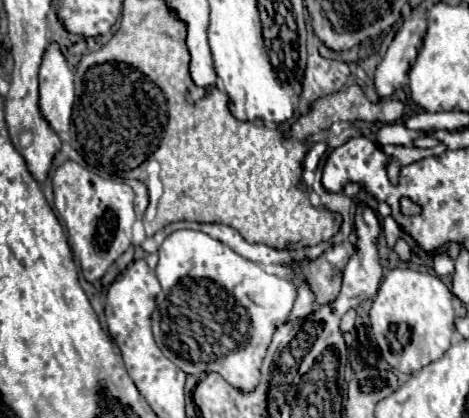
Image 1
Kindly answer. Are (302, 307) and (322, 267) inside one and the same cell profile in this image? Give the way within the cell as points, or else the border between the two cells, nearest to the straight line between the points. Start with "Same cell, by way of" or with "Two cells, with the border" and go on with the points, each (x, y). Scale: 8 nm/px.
Two cells, with the border (303, 281), (308, 282), (312, 286), (312, 289), (314, 290), (316, 296), (316, 303), (318, 307)

